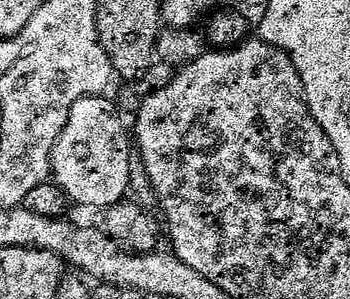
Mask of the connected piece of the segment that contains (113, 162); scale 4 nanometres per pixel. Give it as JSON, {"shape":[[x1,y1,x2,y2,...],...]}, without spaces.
{"shape":[[102,94,86,95,69,109,69,121,51,150,50,178,73,204,106,209,128,194,128,158,133,153,129,131,123,128,115,107]]}

